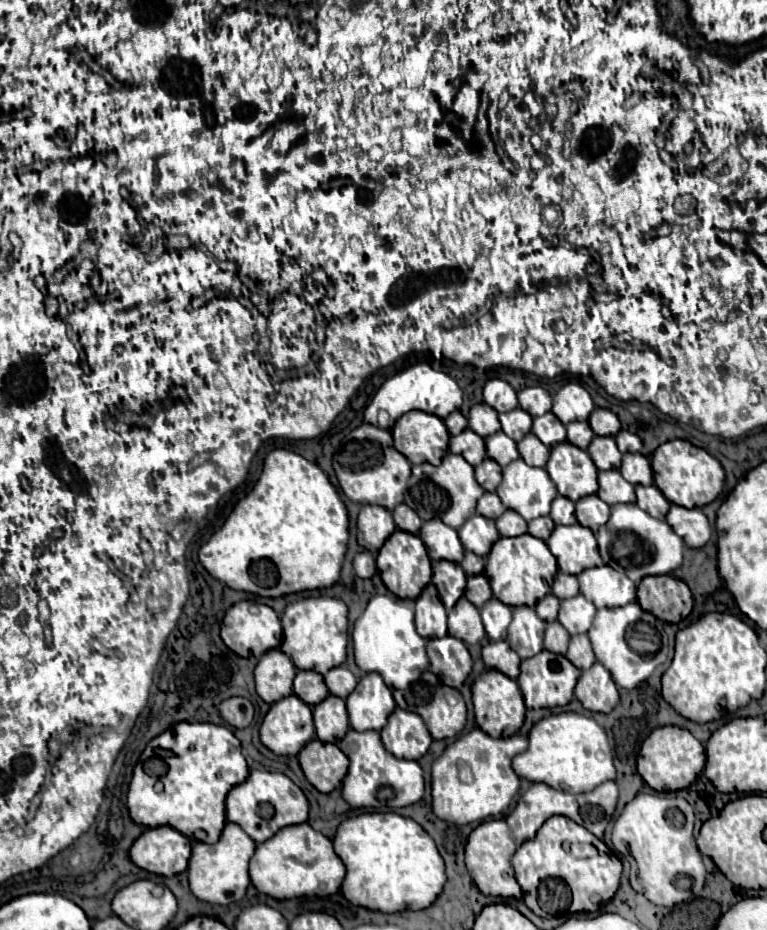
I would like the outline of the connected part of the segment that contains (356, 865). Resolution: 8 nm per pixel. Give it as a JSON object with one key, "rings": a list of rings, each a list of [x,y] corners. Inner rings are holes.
{"rings":[[[372,812],[346,818],[334,836],[334,850],[346,866],[342,894],[356,906],[378,912],[424,910],[446,882],[444,860],[432,836],[412,818],[396,812]]]}

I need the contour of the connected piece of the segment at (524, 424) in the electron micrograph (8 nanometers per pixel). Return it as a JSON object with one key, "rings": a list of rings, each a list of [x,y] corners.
{"rings":[[[514,408],[512,412],[500,414],[500,424],[502,430],[516,442],[520,442],[532,428],[532,416],[524,412],[522,408]]]}

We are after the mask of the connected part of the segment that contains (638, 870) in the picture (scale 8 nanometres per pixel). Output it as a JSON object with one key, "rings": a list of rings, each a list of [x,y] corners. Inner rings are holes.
{"rings":[[[638,794],[632,802],[626,804],[624,812],[620,814],[614,830],[612,840],[626,840],[630,848],[630,884],[636,892],[644,894],[656,906],[676,906],[682,902],[690,902],[700,896],[702,886],[706,882],[706,868],[702,862],[702,854],[696,846],[694,834],[694,808],[680,796],[664,798],[660,794]]]}

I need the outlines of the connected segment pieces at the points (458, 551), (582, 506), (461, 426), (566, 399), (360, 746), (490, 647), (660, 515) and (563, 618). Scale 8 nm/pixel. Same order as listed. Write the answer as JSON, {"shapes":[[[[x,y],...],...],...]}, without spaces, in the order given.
{"shapes":[[[[442,520],[424,522],[418,536],[424,540],[432,562],[450,560],[450,562],[458,564],[464,558],[464,546],[460,544],[458,532],[450,526],[446,526]]],[[[596,494],[584,496],[576,502],[576,516],[582,526],[590,528],[592,532],[598,532],[598,528],[610,518],[610,506],[602,502]]],[[[456,410],[456,412],[452,412],[452,416],[448,416],[448,418],[444,420],[444,424],[446,424],[448,432],[450,432],[452,436],[456,436],[456,434],[460,434],[462,430],[466,430],[468,420],[466,420],[466,418]]],[[[566,384],[558,390],[554,396],[552,412],[558,416],[558,420],[566,426],[574,420],[588,420],[590,412],[594,410],[594,402],[590,394],[580,384]]],[[[350,730],[338,746],[350,760],[350,768],[342,784],[342,796],[350,806],[402,808],[402,806],[416,804],[424,796],[424,778],[422,778],[420,764],[416,760],[400,760],[392,756],[384,748],[378,732]]],[[[498,640],[498,642],[488,642],[482,648],[482,660],[488,668],[500,670],[506,676],[510,676],[512,680],[516,680],[520,676],[520,656],[510,648],[510,644],[506,640]]],[[[654,484],[636,486],[636,504],[644,508],[644,512],[648,512],[652,518],[658,518],[658,520],[664,520],[670,508],[670,502],[666,500],[666,496]]],[[[582,594],[574,596],[574,598],[566,598],[560,604],[560,614],[558,614],[558,622],[572,634],[584,634],[588,632],[588,628],[592,626],[596,614],[596,606],[592,600],[586,600]]]]}

